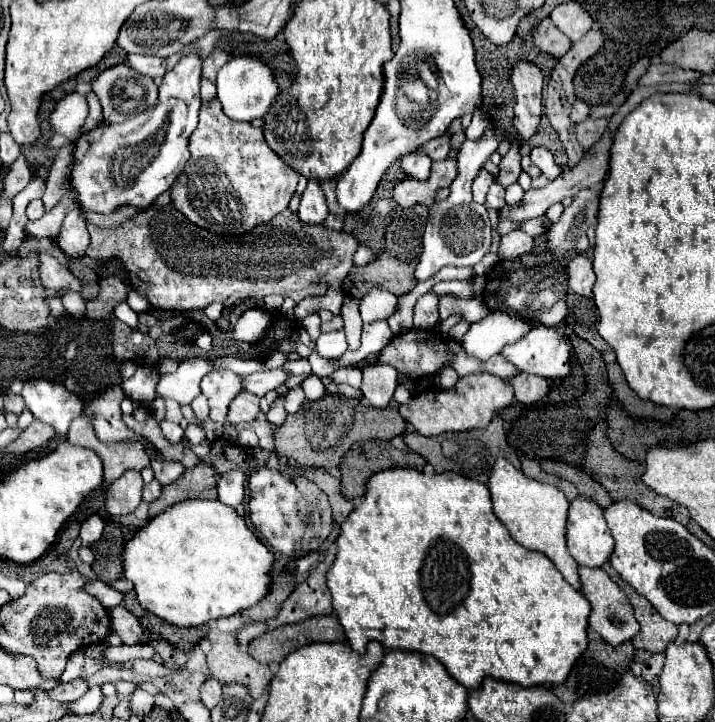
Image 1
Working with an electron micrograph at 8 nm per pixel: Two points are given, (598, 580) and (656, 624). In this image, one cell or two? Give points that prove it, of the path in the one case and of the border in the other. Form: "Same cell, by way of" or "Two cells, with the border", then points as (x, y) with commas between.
Two cells, with the border (601, 567), (626, 592), (629, 602), (634, 608), (635, 618), (640, 624), (640, 632), (632, 641)

